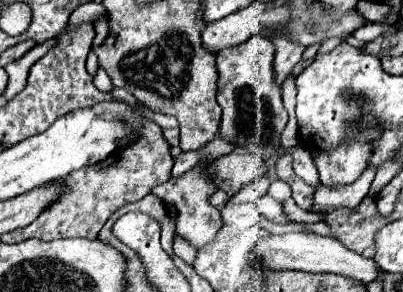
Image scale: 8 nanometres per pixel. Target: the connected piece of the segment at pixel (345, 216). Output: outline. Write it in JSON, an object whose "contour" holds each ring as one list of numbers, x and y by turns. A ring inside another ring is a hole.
{"contour":[[362,200,356,210,338,208,338,214,330,214,332,236,364,258,374,258,374,234,384,224,386,218,378,214,374,200]]}

